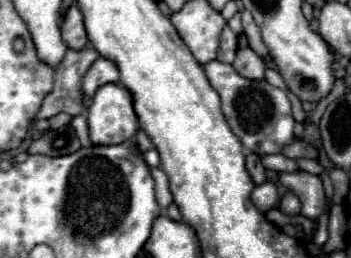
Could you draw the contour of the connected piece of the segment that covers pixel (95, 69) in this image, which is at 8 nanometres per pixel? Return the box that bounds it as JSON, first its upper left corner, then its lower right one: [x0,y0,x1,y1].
[82,56,120,98]

